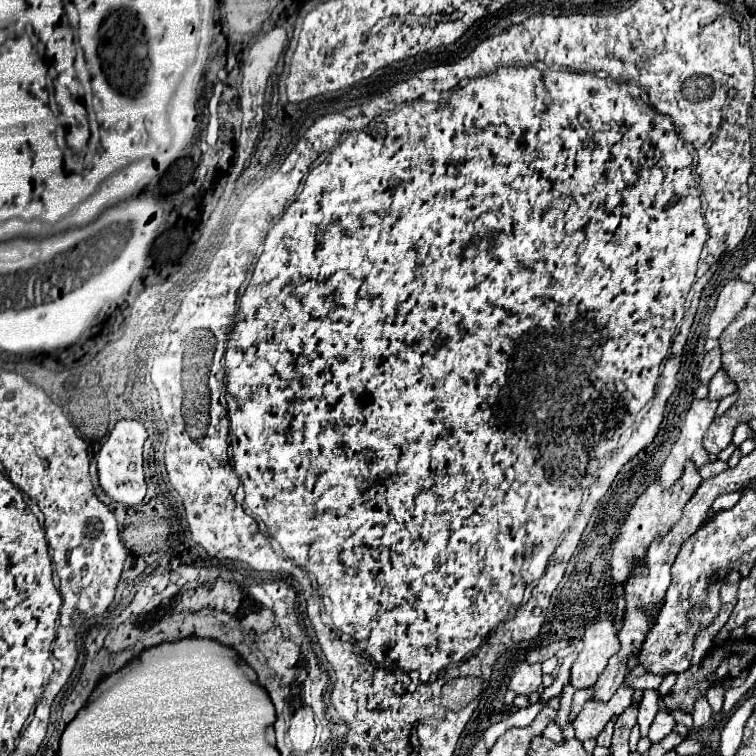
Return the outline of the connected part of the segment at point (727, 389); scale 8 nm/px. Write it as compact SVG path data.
M717 371L709 383L709 401L721 401L727 395L735 393L735 385L731 383L731 379L727 379L725 371Z

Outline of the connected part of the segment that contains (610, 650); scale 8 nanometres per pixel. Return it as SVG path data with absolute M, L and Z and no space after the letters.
M611 621L593 623L583 635L585 647L571 667L571 685L585 689L597 683L599 675L607 667L609 657L619 651L619 639Z

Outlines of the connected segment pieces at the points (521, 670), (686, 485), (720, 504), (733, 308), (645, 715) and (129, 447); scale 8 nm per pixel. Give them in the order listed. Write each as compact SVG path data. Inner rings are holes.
M539 663L517 665L509 681L509 689L515 691L517 695L531 695L533 691L539 689L539 685L541 685L541 665Z
M685 463L685 471L683 477L679 479L679 483L675 483L671 489L661 491L659 483L653 483L647 487L647 491L635 501L635 505L631 507L625 523L621 525L619 531L619 547L613 547L613 555L611 555L611 577L615 581L615 585L625 585L629 577L633 577L633 573L637 569L641 569L641 575L647 575L647 567L641 565L647 549L651 545L653 539L667 535L667 531L671 531L671 527L679 521L681 511L685 507L685 503L695 495L697 487L701 485L701 475L695 469L693 463Z
M741 491L737 493L727 493L727 495L719 495L719 499L715 499L711 511L719 511L719 509L731 509L741 497Z
M739 279L729 281L721 289L721 293L717 297L715 311L711 313L711 319L709 319L709 333L707 333L707 337L717 339L721 335L721 331L743 311L745 303L751 299L753 291L755 289L751 287L751 283L743 283Z
M649 689L643 693L643 701L639 705L639 719L637 723L641 725L641 737L647 735L649 725L653 723L657 711L659 711L659 703L661 703L661 695L657 689Z
M121 419L115 423L111 433L107 435L105 443L97 453L97 473L101 489L117 503L123 505L137 505L145 497L145 477L143 477L143 443L147 439L147 431L139 421Z

